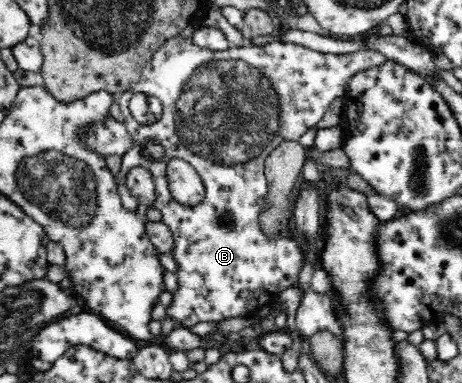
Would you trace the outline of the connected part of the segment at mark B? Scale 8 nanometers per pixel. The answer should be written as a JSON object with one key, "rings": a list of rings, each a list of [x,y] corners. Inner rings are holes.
{"rings":[[[189,32],[172,37],[155,51],[154,57],[143,67],[141,80],[130,91],[121,94],[116,104],[115,113],[129,130],[132,147],[122,156],[122,165],[114,176],[123,207],[131,211],[137,211],[140,202],[126,186],[127,173],[134,167],[143,167],[153,176],[153,207],[161,211],[161,222],[165,222],[173,232],[175,247],[168,253],[179,266],[175,273],[179,289],[173,294],[172,303],[165,307],[166,317],[176,319],[183,328],[232,317],[255,318],[262,307],[273,306],[279,293],[298,281],[297,275],[306,263],[305,245],[296,233],[289,232],[287,224],[276,242],[262,232],[258,217],[266,200],[268,183],[264,168],[254,168],[255,161],[251,160],[261,156],[264,162],[283,141],[298,141],[303,133],[323,119],[334,99],[346,98],[351,77],[388,61],[377,51],[360,49],[343,56],[320,53],[293,43],[276,42],[267,46],[248,45],[213,52],[194,45]],[[137,93],[157,97],[161,101],[161,119],[153,125],[143,125],[131,114],[129,100]],[[149,139],[158,139],[163,146],[163,159],[154,161],[151,157],[144,157]],[[171,159],[183,159],[199,172],[205,184],[205,193],[203,201],[197,205],[187,207],[171,197],[166,176],[166,166]],[[225,212],[233,228],[219,227],[225,219]]]}

